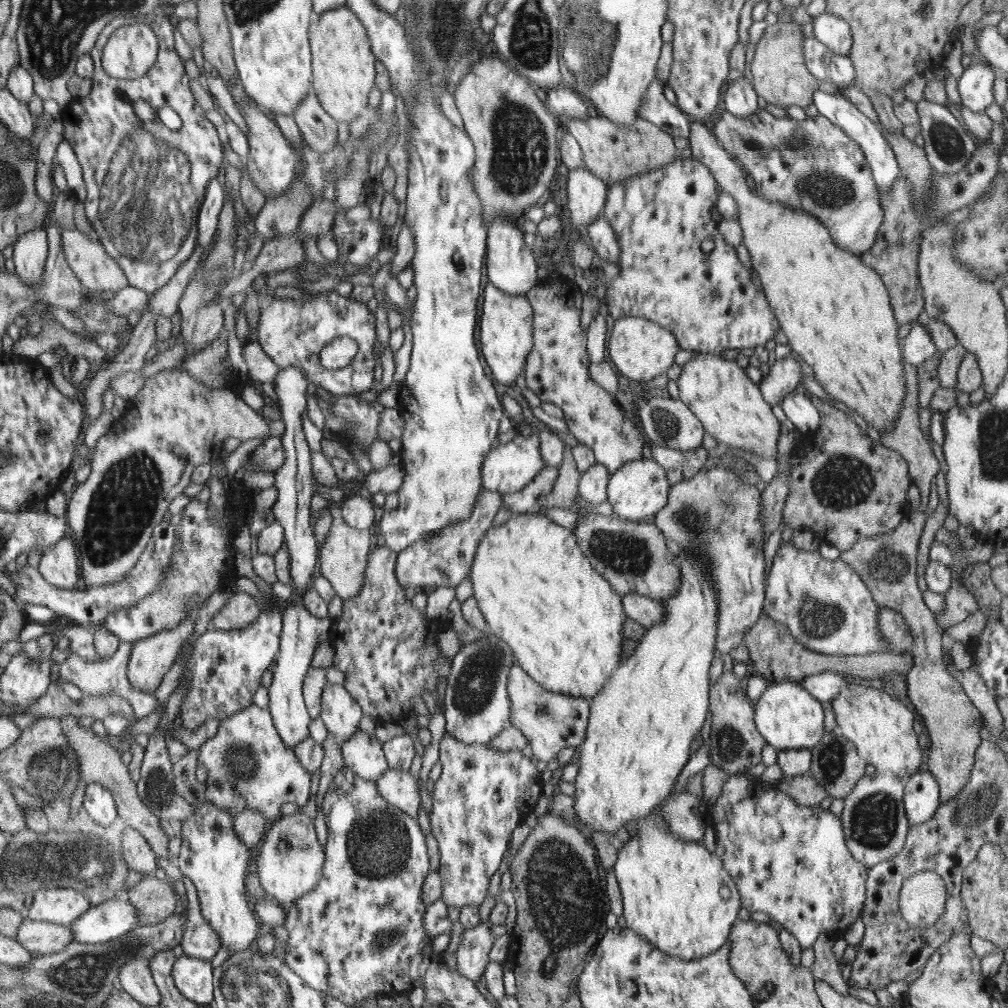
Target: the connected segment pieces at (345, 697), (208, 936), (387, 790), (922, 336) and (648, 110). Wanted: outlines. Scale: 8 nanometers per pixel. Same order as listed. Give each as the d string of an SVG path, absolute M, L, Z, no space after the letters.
M326 683L322 689L321 715L328 735L341 744L354 739L362 718L359 702L344 690L343 684Z
M183 876L183 883L188 896L188 922L184 924L181 941L184 955L196 959L211 960L220 950L223 942L219 933L208 923L202 913L202 905L198 900L196 886L188 876Z
M388 768L376 779L375 785L379 792L402 812L407 812L410 816L418 814L418 784L416 778L410 776L408 771Z
M925 317L919 319L918 322L912 326L909 334L903 339L901 345L903 360L915 367L924 364L938 352L924 320Z
M656 77L656 82L652 82L645 94L643 104L638 111L639 118L650 121L658 126L663 132L668 132L672 136L682 136L690 138L691 120L677 105L670 104L663 93L665 83Z

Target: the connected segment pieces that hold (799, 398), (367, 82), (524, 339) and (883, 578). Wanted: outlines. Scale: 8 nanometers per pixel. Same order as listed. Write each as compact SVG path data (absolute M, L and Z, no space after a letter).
M801 389L790 392L780 405L785 410L788 420L804 434L813 432L820 426L819 410Z
M347 6L318 15L316 23L310 27L314 93L337 122L349 125L368 104L368 94L376 78L374 64L377 64L369 39L365 26Z
M488 283L480 318L480 340L484 359L488 361L490 372L498 382L512 386L512 382L524 370L524 362L527 362L528 355L535 346L534 316L534 309L527 295L510 295Z
M912 511L893 532L862 537L852 548L841 551L839 558L860 575L880 607L898 611L910 627L914 644L909 653L914 664L906 674L906 696L922 716L923 726L926 726L932 743L926 754L925 768L936 777L940 802L948 802L966 785L974 768L976 750L982 742L982 720L960 682L946 669L941 645L942 630L936 624L934 613L924 603L923 592L916 582L918 544L926 520L924 512Z

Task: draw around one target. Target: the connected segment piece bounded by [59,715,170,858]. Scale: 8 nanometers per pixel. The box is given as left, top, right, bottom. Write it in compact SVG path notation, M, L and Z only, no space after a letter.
M66 715L60 717L59 720L63 720L66 738L70 741L71 748L78 754L80 764L83 765L84 782L87 784L100 783L107 789L111 789L114 793L115 804L118 806L118 814L126 819L131 827L143 834L156 856L170 858L168 851L170 837L162 830L159 818L154 816L150 808L146 808L146 804L142 802L137 792L137 784L130 778L128 767L120 758L117 749L109 745L106 738L94 734L91 728L82 727L78 717Z

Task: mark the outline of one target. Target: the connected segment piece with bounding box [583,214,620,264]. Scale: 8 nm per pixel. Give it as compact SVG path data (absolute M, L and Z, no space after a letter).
M600 214L596 222L590 223L583 233L587 240L593 243L597 259L606 259L617 264L620 244L618 244L616 232L603 214Z

